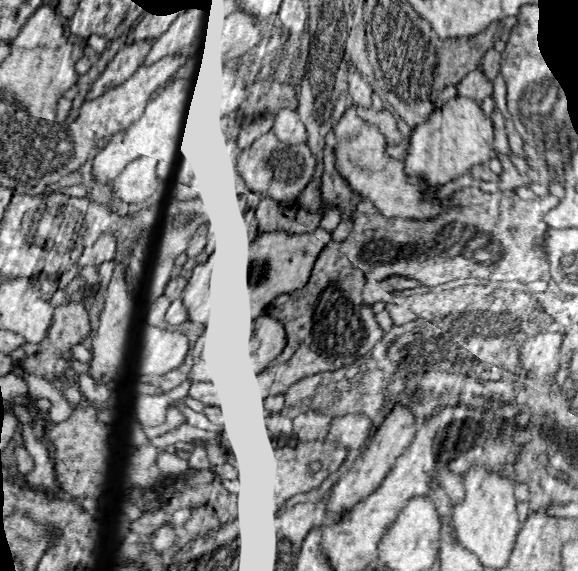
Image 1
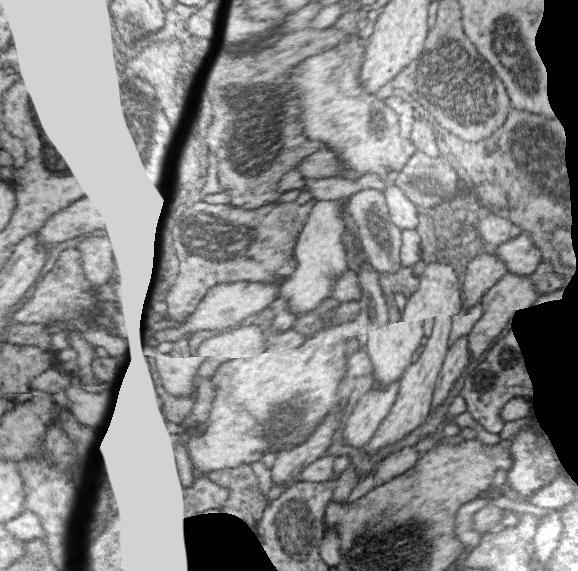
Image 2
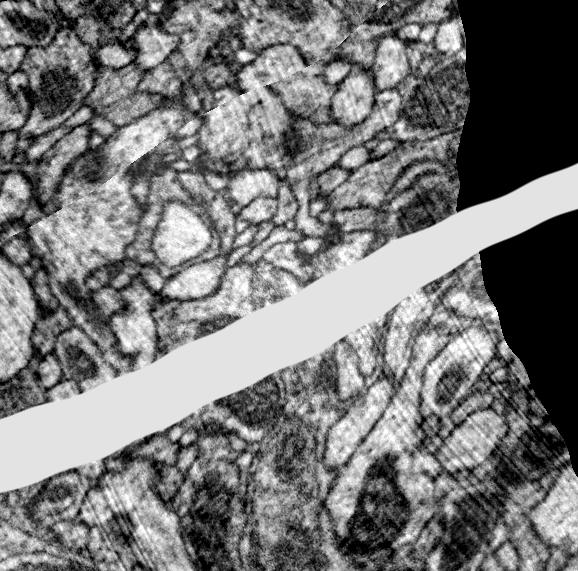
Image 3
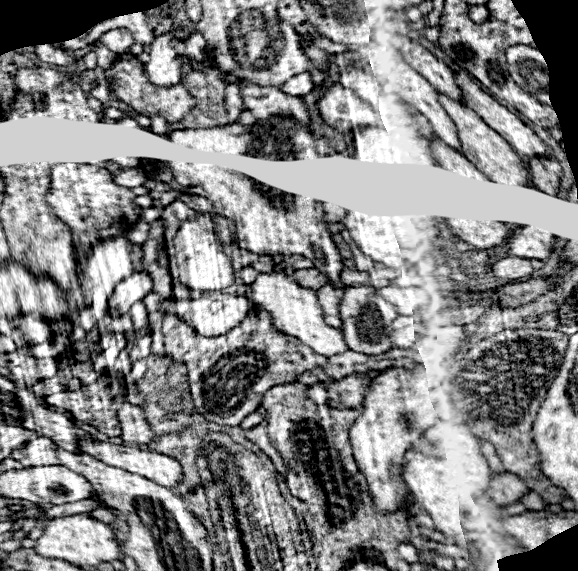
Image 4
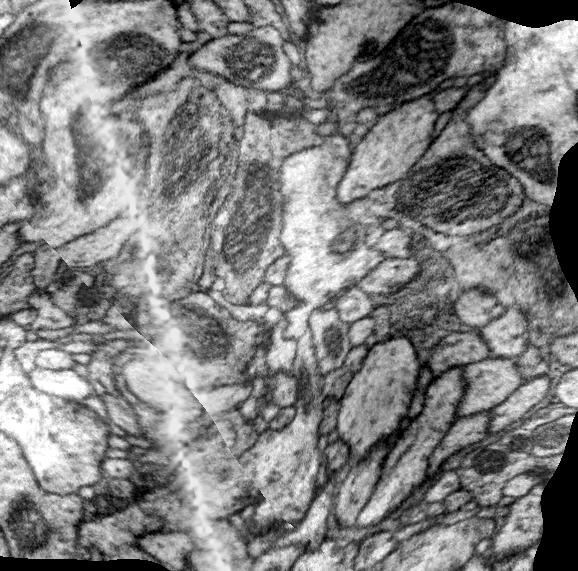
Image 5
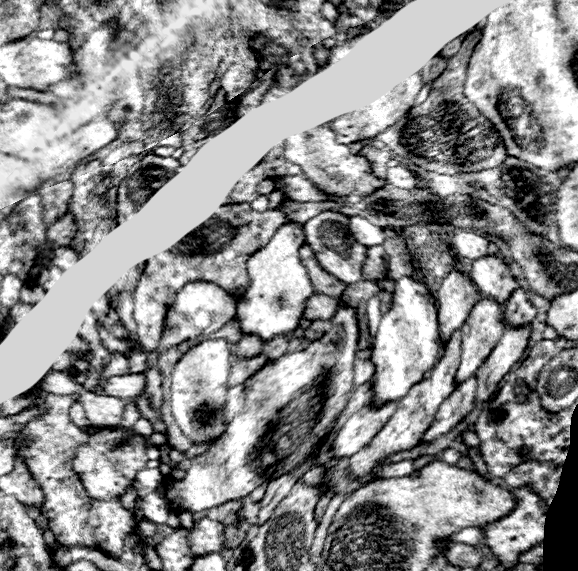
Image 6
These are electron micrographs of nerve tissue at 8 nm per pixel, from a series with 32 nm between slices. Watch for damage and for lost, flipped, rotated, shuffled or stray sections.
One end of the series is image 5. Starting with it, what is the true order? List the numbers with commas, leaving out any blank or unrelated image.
5, 3, 2, 4, 6, 1

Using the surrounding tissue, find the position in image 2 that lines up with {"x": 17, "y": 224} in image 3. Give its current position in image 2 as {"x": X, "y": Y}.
{"x": 381, "y": 374}

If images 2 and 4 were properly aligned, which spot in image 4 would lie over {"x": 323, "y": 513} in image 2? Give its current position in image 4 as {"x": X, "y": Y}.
{"x": 294, "y": 43}

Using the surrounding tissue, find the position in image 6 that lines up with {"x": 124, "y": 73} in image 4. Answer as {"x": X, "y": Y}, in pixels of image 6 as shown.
{"x": 168, "y": 569}

